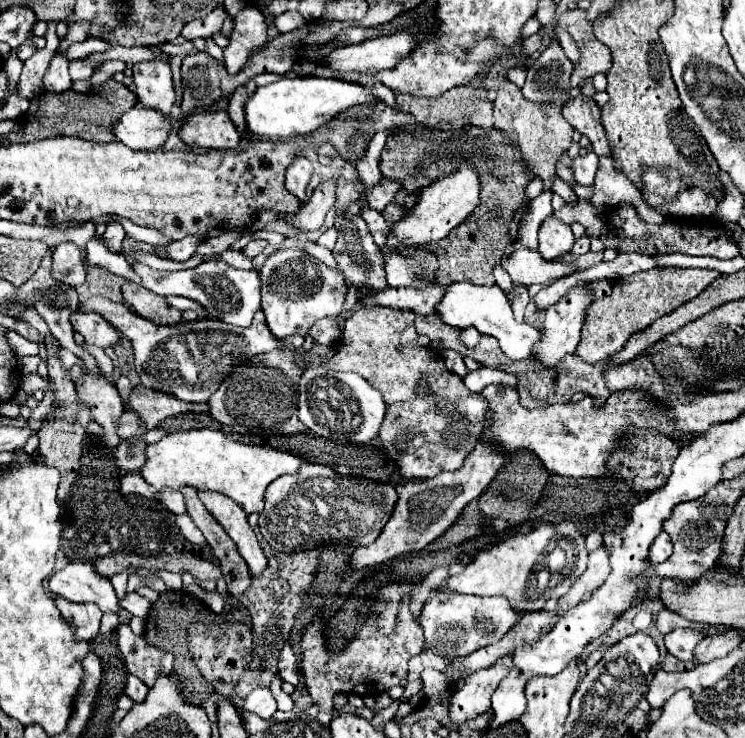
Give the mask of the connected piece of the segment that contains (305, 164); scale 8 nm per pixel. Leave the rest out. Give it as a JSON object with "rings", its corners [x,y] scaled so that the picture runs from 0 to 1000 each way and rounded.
{"rings":[[[400,213],[395,218],[395,224],[384,232],[384,256],[403,275],[411,272],[411,256],[413,256],[413,248],[419,243],[419,234],[421,234],[421,226],[411,213]]]}

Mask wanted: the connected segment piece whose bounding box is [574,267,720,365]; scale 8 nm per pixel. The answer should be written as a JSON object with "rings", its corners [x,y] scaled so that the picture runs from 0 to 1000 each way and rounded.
{"rings":[[[889,362],[872,364],[862,370],[851,370],[843,375],[821,378],[821,400],[811,402],[792,413],[787,421],[787,432],[781,440],[781,459],[770,476],[787,492],[813,492],[813,486],[830,478],[848,451],[867,446],[883,430],[902,424],[907,416],[940,400],[958,378],[964,378],[966,367],[956,364],[913,364],[913,362]]]}

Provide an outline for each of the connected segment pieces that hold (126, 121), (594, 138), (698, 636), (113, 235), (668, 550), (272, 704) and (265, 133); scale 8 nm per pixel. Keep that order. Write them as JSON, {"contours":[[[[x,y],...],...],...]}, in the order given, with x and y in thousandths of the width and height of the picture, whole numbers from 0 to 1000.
{"contours":[[[[183,142],[158,161],[153,183],[174,202],[215,202],[226,188],[228,169],[228,159]]],[[[776,129],[765,134],[757,142],[754,156],[773,178],[779,178],[784,186],[792,188],[795,205],[800,210],[821,210],[816,188],[813,188],[813,178],[805,167],[805,145],[797,140],[795,131]]],[[[905,852],[891,860],[891,874],[899,888],[910,890],[913,896],[929,896],[932,877],[945,866],[942,855],[934,852]]],[[[145,302],[145,305],[142,305],[142,313],[140,313],[140,318],[137,318],[140,329],[145,332],[145,337],[148,337],[150,343],[158,343],[158,340],[164,337],[166,321],[169,321],[169,318],[166,318],[166,310],[164,310],[161,302]]],[[[889,720],[889,722],[878,730],[878,736],[872,738],[870,760],[872,760],[875,766],[883,766],[883,763],[894,760],[899,752],[902,752],[902,733],[899,733],[899,728],[894,728],[894,722]]],[[[360,931],[344,934],[341,939],[336,939],[330,944],[328,961],[344,966],[352,974],[362,974],[370,966],[370,947],[368,947],[368,942],[365,942],[365,936]]],[[[379,104],[370,112],[346,118],[328,140],[330,178],[333,183],[349,183],[360,188],[384,188],[392,183],[411,183],[438,169],[451,153],[470,145],[499,145],[502,129],[497,121],[451,107],[430,104]]]]}

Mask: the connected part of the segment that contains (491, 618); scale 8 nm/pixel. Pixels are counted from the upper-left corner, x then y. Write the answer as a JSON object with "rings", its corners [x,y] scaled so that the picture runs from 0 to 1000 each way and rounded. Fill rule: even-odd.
{"rings":[[[583,806],[572,814],[564,847],[572,863],[572,877],[652,877],[666,871],[695,841],[693,828],[674,809],[639,809],[639,806]]]}

